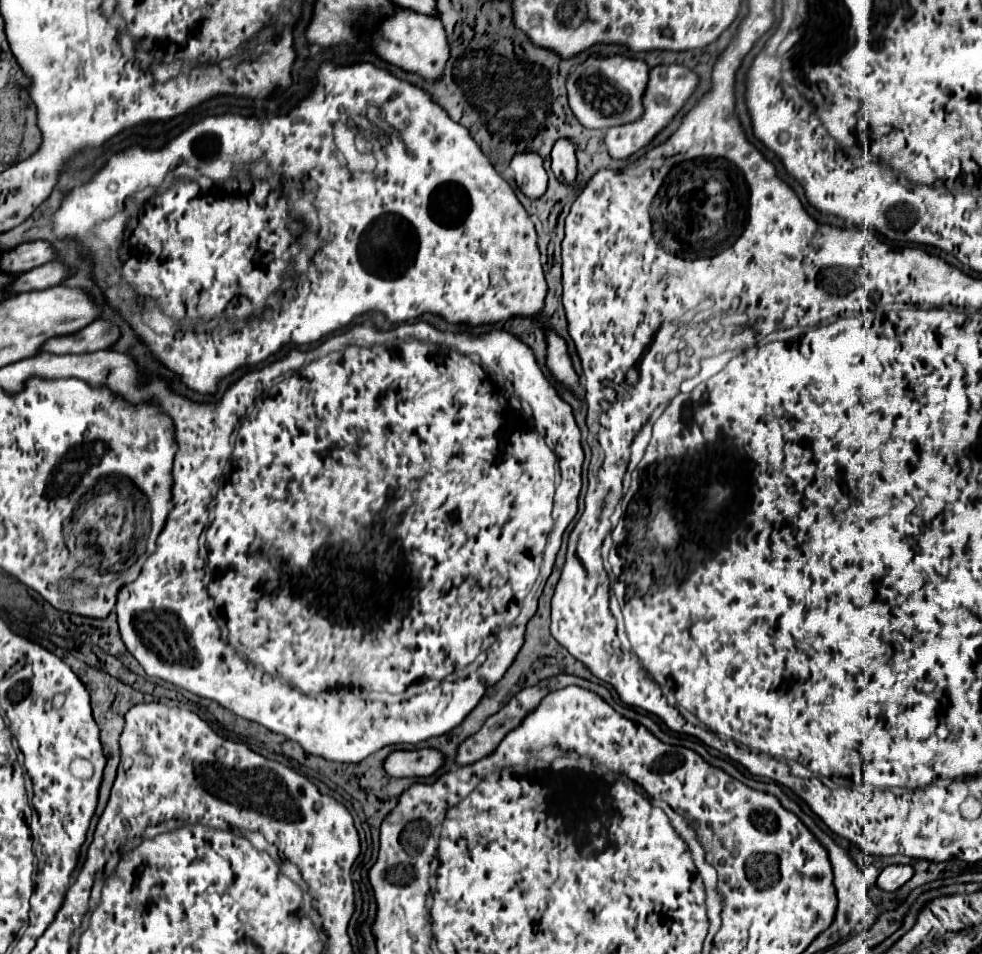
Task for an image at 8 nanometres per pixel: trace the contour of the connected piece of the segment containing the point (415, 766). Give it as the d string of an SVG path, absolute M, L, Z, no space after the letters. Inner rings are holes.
M433 748L419 750L395 750L391 752L383 768L391 778L423 778L431 776L443 764L443 754Z

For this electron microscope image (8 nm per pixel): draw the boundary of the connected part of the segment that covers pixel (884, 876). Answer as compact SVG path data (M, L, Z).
M891 864L887 868L883 868L883 872L877 878L877 886L885 892L895 892L897 888L901 888L911 876L913 876L913 866L909 864Z

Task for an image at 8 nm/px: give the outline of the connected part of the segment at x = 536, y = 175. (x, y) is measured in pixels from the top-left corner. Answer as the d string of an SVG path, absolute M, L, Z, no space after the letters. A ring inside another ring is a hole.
M533 150L515 154L511 160L511 170L519 188L529 198L539 198L547 190L547 172L543 168L543 160L539 154L533 154Z

